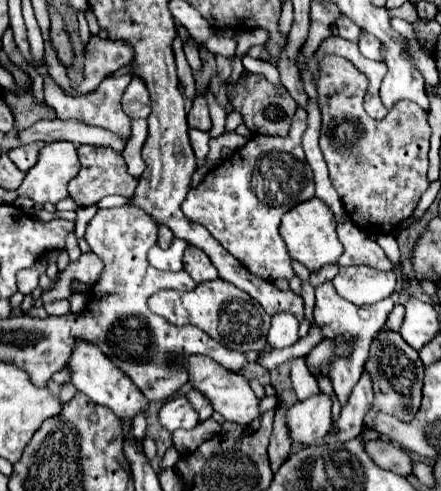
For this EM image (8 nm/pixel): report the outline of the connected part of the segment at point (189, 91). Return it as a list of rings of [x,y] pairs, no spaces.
[[[177,36],[175,42],[173,42],[173,52],[175,52],[175,60],[177,60],[177,72],[179,72],[179,80],[181,80],[181,86],[183,86],[183,94],[193,100],[195,98],[195,78],[193,78],[193,72],[185,60],[185,54],[183,54],[183,40]]]

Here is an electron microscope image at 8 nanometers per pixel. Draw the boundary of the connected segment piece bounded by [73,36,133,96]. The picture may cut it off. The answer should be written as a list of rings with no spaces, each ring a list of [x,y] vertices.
[[[91,36],[85,58],[85,80],[79,88],[75,88],[73,96],[95,90],[103,78],[131,64],[131,56],[133,52],[129,44],[123,44],[121,40],[103,40],[101,36]]]

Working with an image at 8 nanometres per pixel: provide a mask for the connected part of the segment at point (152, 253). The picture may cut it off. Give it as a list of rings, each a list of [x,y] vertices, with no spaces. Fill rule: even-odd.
[[[175,238],[173,240],[173,244],[167,248],[167,250],[163,250],[163,248],[159,248],[157,244],[149,250],[149,262],[155,266],[155,268],[159,268],[159,270],[171,270],[171,272],[179,272],[179,270],[183,270],[183,264],[181,264],[181,256],[183,256],[183,250],[185,250],[185,246],[189,246],[187,242],[183,242],[183,240],[179,240],[179,238]]]

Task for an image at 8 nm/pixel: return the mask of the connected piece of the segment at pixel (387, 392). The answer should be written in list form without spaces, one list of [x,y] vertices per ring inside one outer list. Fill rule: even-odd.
[[[379,332],[379,336],[375,336],[371,342],[365,368],[371,374],[373,390],[375,390],[373,408],[367,414],[367,426],[373,424],[377,412],[385,412],[397,416],[403,422],[409,422],[421,406],[421,388],[423,388],[423,372],[425,372],[425,366],[417,350],[413,350],[397,332]]]

